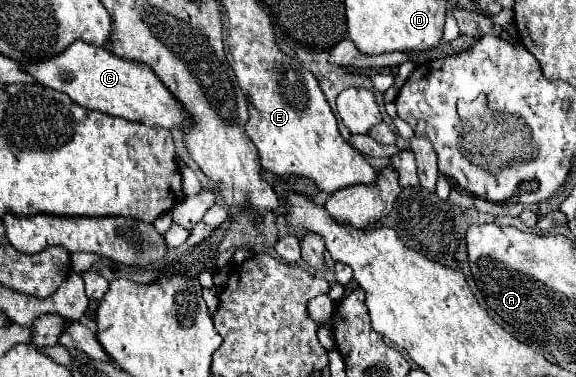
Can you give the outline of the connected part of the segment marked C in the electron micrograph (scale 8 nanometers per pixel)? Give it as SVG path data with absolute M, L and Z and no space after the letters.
M77 40L53 58L21 64L21 70L33 76L39 86L65 92L71 96L71 100L89 110L105 112L109 116L119 116L125 120L147 122L151 126L161 126L167 130L183 130L189 122L183 106L171 96L171 92L165 90L165 86L147 64L119 58L107 46L91 46Z

